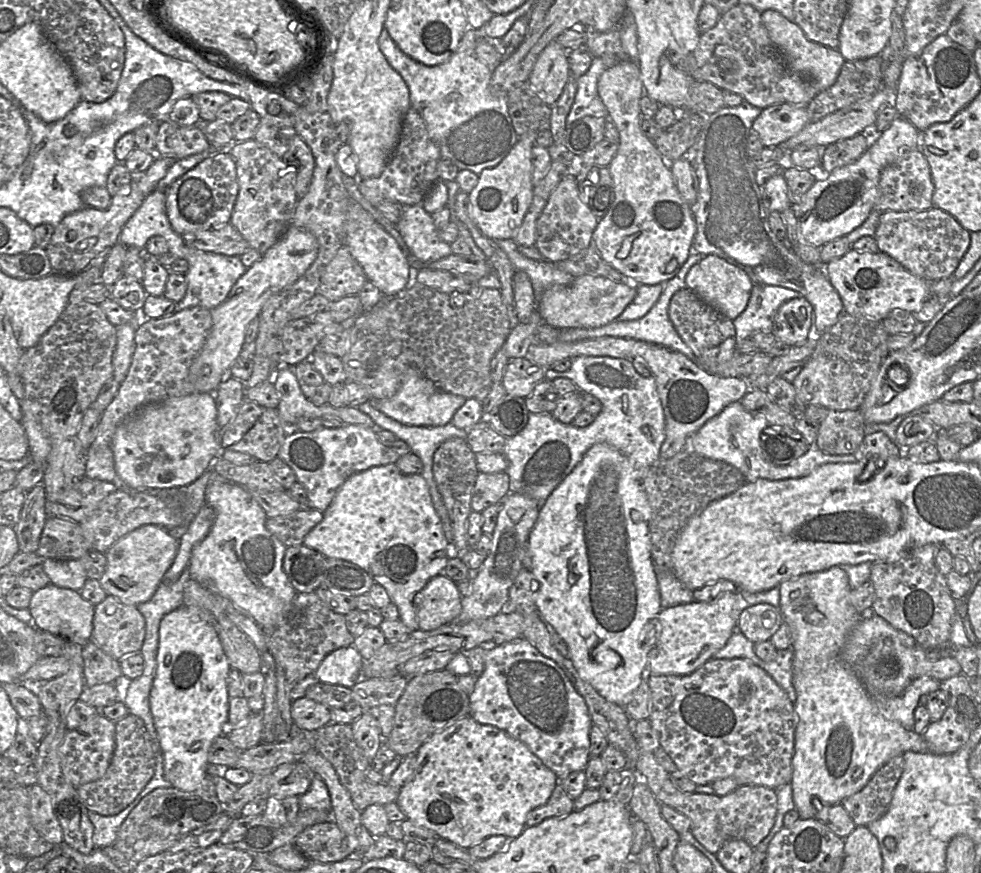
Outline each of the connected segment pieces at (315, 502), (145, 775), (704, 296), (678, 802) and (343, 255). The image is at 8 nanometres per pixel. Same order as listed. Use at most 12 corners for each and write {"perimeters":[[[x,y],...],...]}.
{"perimeters":[[[375,430],[289,431],[277,457],[312,509],[345,480],[400,455]],[[143,720],[115,723],[106,773],[76,788],[89,811],[117,815],[152,779]],[[706,255],[686,286],[733,321],[754,285],[743,269]],[[652,752],[635,772],[657,801],[691,820],[716,856],[729,840],[755,848],[772,829],[776,790],[682,792]],[[342,245],[326,266],[317,293],[329,301],[357,295],[367,280]]]}

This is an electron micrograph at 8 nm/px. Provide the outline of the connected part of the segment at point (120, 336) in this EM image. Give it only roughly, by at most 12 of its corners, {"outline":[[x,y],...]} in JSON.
{"outline":[[137,324],[115,327],[113,378],[121,384],[135,350]]}

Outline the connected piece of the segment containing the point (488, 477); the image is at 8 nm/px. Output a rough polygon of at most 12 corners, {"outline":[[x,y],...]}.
{"outline":[[506,472],[480,473],[471,509],[482,513],[510,493]]}

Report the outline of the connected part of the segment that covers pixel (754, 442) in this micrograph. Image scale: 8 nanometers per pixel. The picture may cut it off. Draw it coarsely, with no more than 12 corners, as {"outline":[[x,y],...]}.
{"outline":[[733,402],[688,436],[684,450],[736,467],[747,483],[801,478],[857,462],[814,446],[790,465],[765,460],[769,424]]}

